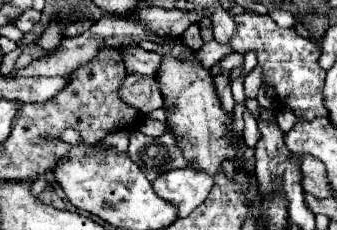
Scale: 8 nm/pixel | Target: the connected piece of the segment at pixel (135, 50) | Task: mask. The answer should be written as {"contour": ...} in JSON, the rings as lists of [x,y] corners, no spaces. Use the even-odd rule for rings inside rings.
{"contour":[[[123,46],[121,48],[125,54],[123,54],[123,60],[125,60],[125,66],[127,66],[127,72],[139,72],[139,74],[149,74],[149,76],[157,76],[157,70],[161,66],[161,60],[163,56],[157,54],[157,52],[145,52],[143,48],[139,46]]]}

